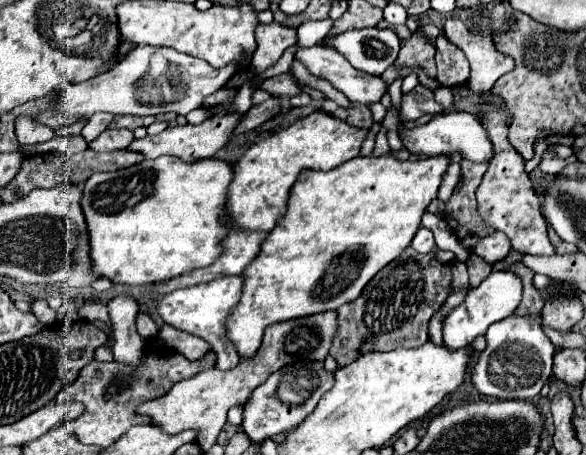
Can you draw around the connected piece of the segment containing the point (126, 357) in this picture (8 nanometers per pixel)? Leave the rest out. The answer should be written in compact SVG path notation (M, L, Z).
M117 296L109 302L109 316L115 328L115 346L113 360L119 364L137 364L141 352L145 352L147 340L143 340L135 330L135 316L139 308L133 298Z

